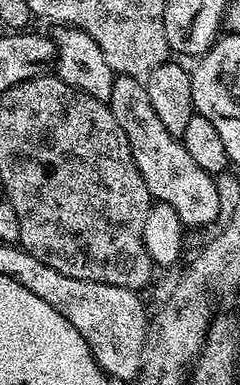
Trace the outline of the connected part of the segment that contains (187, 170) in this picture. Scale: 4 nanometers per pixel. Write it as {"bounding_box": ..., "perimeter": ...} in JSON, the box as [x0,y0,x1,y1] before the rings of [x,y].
{"bounding_box":[107,74,220,228],"perimeter":[[[125,74],[117,76],[107,104],[114,120],[118,120],[118,128],[126,132],[134,164],[138,164],[138,172],[142,172],[142,180],[146,180],[146,188],[152,193],[153,199],[170,204],[170,208],[178,212],[178,220],[182,220],[186,228],[210,225],[220,214],[217,179],[198,168],[190,152],[186,152],[183,141],[162,125],[162,119],[150,104],[150,96],[146,96],[144,82]]]}

